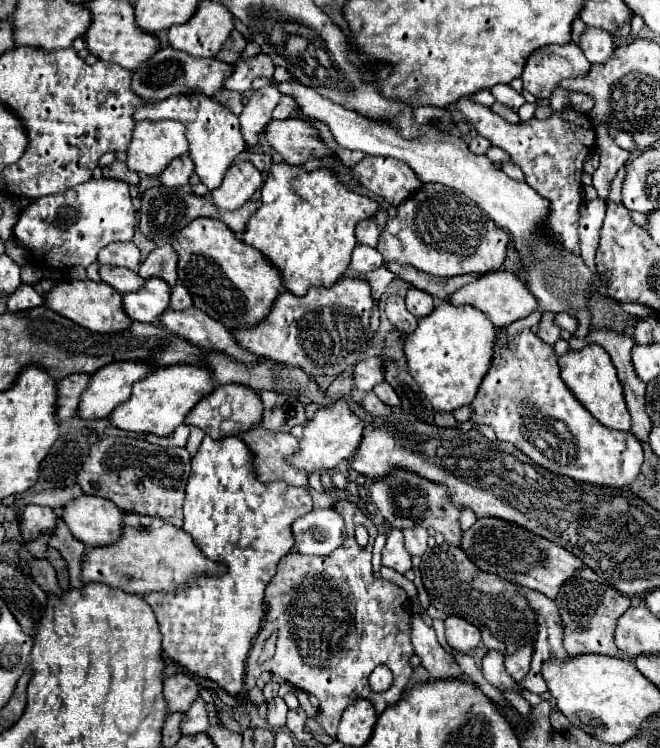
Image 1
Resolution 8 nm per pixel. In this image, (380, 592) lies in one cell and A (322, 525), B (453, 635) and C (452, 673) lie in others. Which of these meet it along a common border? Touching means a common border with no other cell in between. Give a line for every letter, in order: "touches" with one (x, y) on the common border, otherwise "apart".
A: touches (333, 549)
B: apart
C: touches (410, 635)

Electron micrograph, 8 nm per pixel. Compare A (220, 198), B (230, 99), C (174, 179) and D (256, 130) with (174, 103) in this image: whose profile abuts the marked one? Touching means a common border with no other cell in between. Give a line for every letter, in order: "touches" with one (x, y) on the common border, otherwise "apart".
A: touches (223, 179)
B: touches (225, 106)
C: touches (192, 161)
D: touches (240, 131)

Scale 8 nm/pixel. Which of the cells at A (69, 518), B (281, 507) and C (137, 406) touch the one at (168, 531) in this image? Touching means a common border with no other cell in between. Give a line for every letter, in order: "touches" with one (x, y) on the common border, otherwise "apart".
A: touches (114, 543)
B: touches (194, 576)
C: apart

